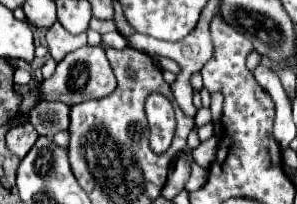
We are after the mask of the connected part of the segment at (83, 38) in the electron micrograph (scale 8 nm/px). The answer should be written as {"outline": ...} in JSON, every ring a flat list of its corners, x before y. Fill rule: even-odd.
{"outline":[[55,22,49,30,47,30,47,48,53,56,55,62,63,60,69,52,81,48,87,44,87,34,71,34,67,32,59,22]]}

